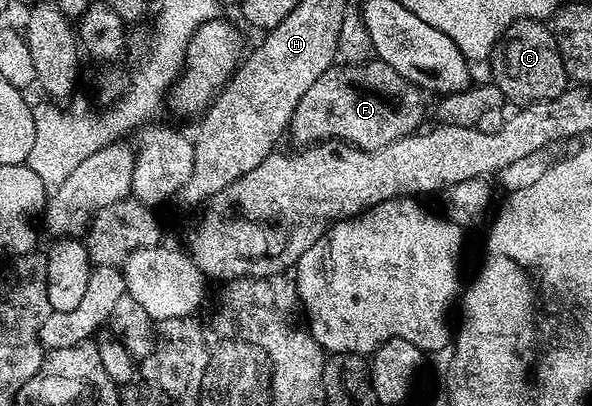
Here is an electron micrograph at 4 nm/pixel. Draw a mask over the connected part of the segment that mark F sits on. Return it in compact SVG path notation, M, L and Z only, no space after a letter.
M372 58L364 63L346 63L341 67L327 69L315 82L315 86L311 86L311 90L299 98L299 106L295 106L295 114L291 114L287 129L288 139L293 139L297 146L312 146L318 142L334 140L352 144L354 148L382 148L400 136L412 136L422 127L426 93L397 73L387 62Z

